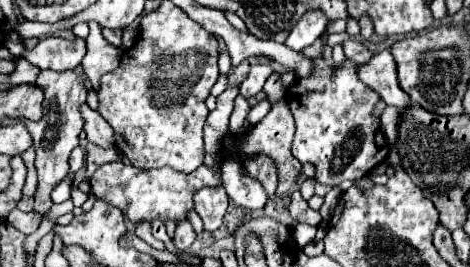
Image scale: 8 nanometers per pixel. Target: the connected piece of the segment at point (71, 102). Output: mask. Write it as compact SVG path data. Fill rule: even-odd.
M45 69L37 77L37 85L45 93L45 105L43 105L43 117L37 123L23 121L33 137L35 145L35 169L37 169L37 191L35 191L35 213L41 215L41 219L47 217L53 201L51 201L51 191L53 187L69 173L69 155L71 151L79 145L79 133L83 129L83 119L79 113L79 107L87 99L87 89L81 83L79 75L71 69L67 71L51 71Z

